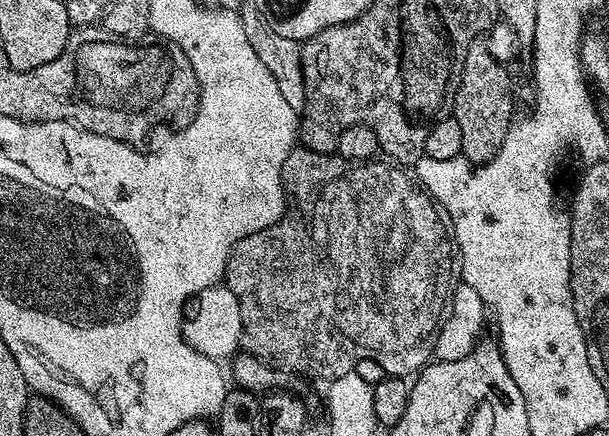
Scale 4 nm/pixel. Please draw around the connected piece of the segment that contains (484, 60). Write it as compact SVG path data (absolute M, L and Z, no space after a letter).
M484 41L472 43L466 53L451 118L456 119L462 128L462 154L472 164L488 163L500 151L510 126L508 71L492 56Z

